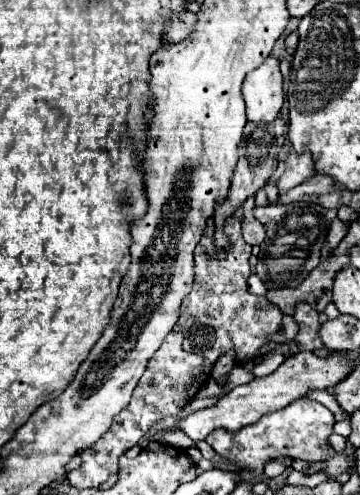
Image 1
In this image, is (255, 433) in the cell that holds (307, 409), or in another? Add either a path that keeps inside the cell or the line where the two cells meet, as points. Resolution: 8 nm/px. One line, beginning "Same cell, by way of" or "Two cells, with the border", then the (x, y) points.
Same cell, by way of (307, 411), (271, 422)

